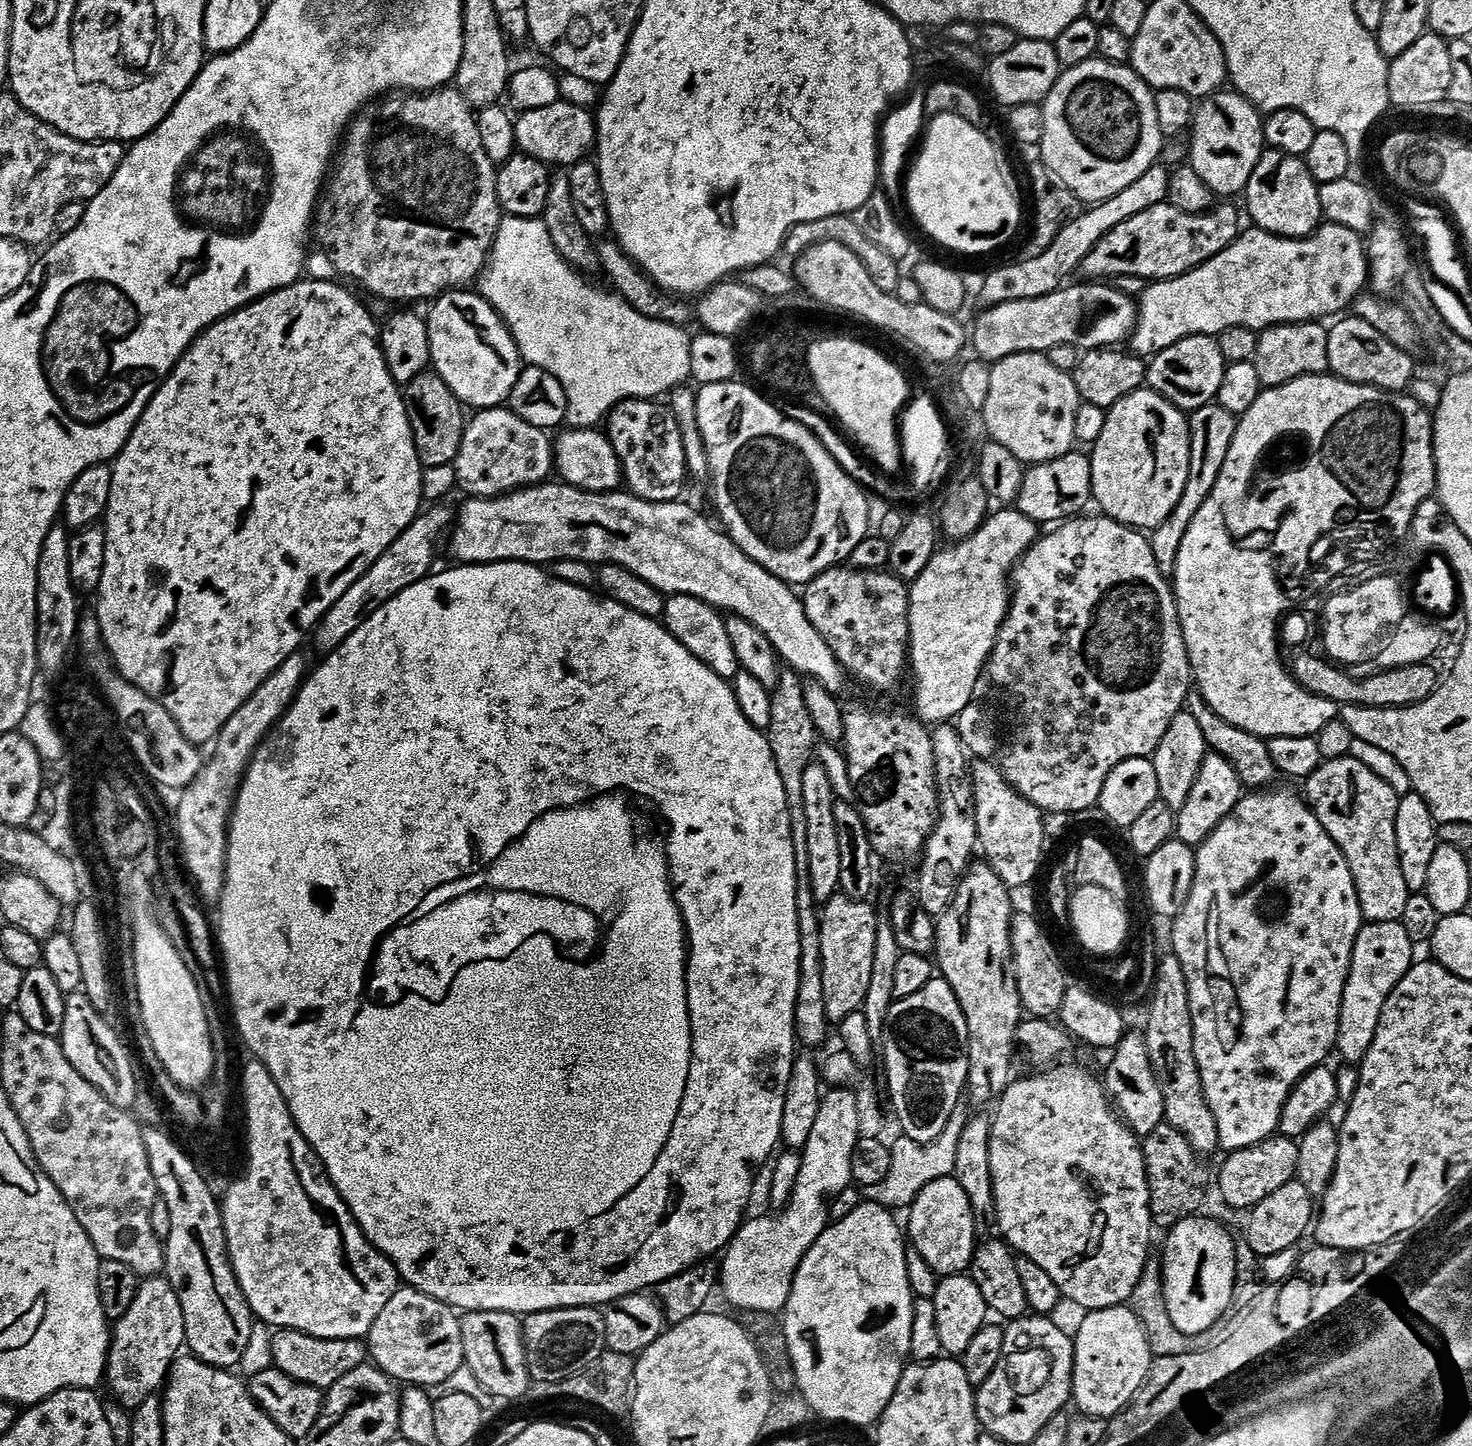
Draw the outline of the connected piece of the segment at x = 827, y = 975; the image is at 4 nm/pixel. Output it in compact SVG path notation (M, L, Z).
M837 894L823 905L820 913L820 937L822 938L822 990L826 993L826 1014L829 1021L839 1022L850 1014L861 1011L870 990L870 977L874 971L874 946L878 943L881 921L876 921L876 912L867 900L855 900Z

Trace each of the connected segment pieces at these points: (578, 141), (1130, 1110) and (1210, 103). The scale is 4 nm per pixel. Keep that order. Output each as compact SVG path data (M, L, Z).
M563 101L523 112L516 120L516 145L521 153L536 157L549 166L571 166L587 161L596 146L596 117L587 108Z
M1125 1031L1122 1042L1111 1053L1111 1056L1112 1061L1108 1064L1108 1073L1102 1076L1102 1083L1111 1103L1136 1137L1148 1136L1154 1130L1158 1130L1158 1126L1165 1123L1165 1119L1162 1086L1158 1086L1158 1078L1150 1062L1150 1050L1144 1040L1144 1032Z
M1235 90L1213 92L1197 107L1190 129L1190 166L1220 198L1243 193L1254 174L1254 166L1266 151L1264 120L1259 108Z

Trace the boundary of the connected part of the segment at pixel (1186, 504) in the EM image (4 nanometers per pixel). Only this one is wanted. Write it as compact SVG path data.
M1213 402L1197 408L1191 413L1188 429L1192 432L1192 458L1190 460L1190 478L1186 490L1174 508L1174 514L1162 522L1151 533L1152 549L1156 565L1165 574L1176 571L1178 550L1182 546L1182 538L1186 538L1186 530L1190 530L1190 522L1194 522L1194 514L1202 510L1202 502L1210 498L1210 490L1214 490L1214 482L1218 482L1218 474L1222 474L1222 462L1226 462L1226 454L1230 454L1230 442L1234 442L1238 418L1230 410L1226 410L1219 402Z

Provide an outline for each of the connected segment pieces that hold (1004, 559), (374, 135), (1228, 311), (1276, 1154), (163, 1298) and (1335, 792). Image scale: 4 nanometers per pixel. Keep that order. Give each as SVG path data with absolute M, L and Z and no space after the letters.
M1000 510L1004 512L993 511L985 520L984 525L977 530L972 536L967 536L965 540L953 543L952 548L941 547L933 557L926 570L923 570L920 577L911 581L910 591L908 594L908 651L910 653L910 680L916 683L916 709L915 715L923 720L925 725L935 726L938 724L947 724L955 721L966 710L966 706L973 703L976 692L976 683L979 682L980 676L985 675L988 660L992 657L992 651L996 645L996 639L1000 633L1000 627L1004 625L1004 620L1008 616L1010 605L1010 577L1020 558L1025 556L1031 550L1033 544L1038 539L1038 525L1036 521L1026 518L1026 514L1015 510Z
M456 86L437 88L435 92L423 94L389 94L379 102L360 113L353 119L342 147L338 152L339 160L326 184L326 191L319 201L314 217L314 236L320 239L319 247L331 256L337 273L357 280L366 291L380 300L428 300L439 298L449 290L459 289L477 279L488 267L496 235L500 229L502 209L498 186L496 185L497 165L492 163L484 135L480 133L480 121L472 103Z
M1327 222L1310 236L1293 238L1275 236L1255 226L1241 231L1240 237L1226 250L1210 258L1202 266L1190 270L1173 280L1157 280L1149 283L1143 296L1139 297L1140 321L1132 334L1130 348L1141 358L1151 358L1156 353L1182 342L1187 336L1219 337L1220 333L1234 326L1246 326L1263 330L1275 324L1307 324L1320 322L1332 312L1332 256L1340 260L1336 268L1340 271L1340 288L1344 292L1356 294L1361 291L1356 279L1360 276L1360 263L1366 260L1366 244L1361 233L1346 226Z
M1269 1136L1249 1148L1229 1152L1223 1157L1224 1165L1220 1168L1218 1183L1222 1188L1221 1198L1235 1210L1251 1210L1262 1198L1270 1198L1274 1190L1282 1190L1289 1182L1296 1179L1298 1170L1298 1143L1291 1136Z
M148 1278L141 1283L138 1298L134 1298L134 1306L126 1318L115 1321L111 1329L112 1342L108 1345L108 1366L106 1369L106 1388L124 1408L135 1410L142 1406L151 1396L157 1395L163 1389L168 1373L176 1363L185 1347L186 1322L182 1318L182 1302L178 1302L178 1294L172 1288L167 1278Z
M1343 756L1337 760L1325 760L1314 774L1310 774L1303 781L1302 792L1306 797L1312 813L1322 822L1326 834L1334 838L1334 842L1342 850L1350 870L1354 874L1354 886L1358 890L1358 902L1369 924L1378 922L1402 921L1402 914L1406 910L1406 902L1410 895L1406 886L1406 877L1402 874L1402 862L1398 858L1398 834L1396 833L1396 819L1400 797L1370 766L1362 766L1353 756Z

